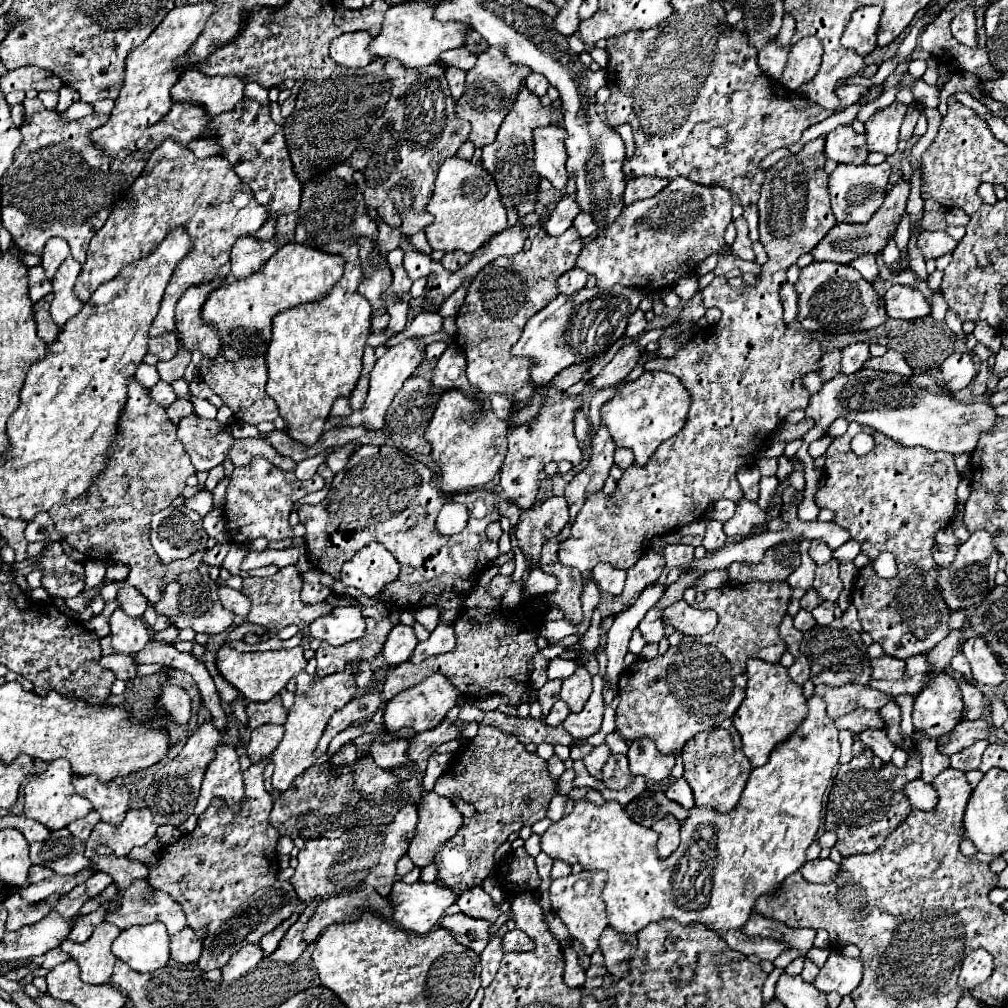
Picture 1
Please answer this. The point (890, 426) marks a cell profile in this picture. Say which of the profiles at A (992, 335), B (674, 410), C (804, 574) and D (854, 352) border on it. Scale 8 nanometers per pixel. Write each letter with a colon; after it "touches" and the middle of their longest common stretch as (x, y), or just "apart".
A: apart
B: apart
C: apart
D: touches (851, 373)

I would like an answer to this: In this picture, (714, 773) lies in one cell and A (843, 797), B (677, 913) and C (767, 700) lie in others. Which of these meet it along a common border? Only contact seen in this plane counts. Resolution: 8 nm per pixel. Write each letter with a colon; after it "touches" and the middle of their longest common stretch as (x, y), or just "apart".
A: apart
B: touches (741, 794)
C: touches (741, 743)

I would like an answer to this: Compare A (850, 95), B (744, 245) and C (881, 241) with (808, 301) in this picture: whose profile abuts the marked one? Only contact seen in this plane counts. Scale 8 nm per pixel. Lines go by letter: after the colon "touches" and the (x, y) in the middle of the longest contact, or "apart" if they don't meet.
A: apart
B: apart
C: touches (833, 262)

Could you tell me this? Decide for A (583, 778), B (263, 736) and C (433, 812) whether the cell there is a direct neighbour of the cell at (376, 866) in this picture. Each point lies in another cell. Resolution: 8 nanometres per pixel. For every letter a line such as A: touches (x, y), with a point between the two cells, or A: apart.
A: apart
B: apart
C: touches (417, 816)

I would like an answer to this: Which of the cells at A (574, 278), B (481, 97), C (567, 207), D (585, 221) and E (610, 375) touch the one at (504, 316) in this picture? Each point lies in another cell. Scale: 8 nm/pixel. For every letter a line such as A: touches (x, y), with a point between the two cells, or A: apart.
A: touches (560, 276)
B: apart
C: touches (552, 234)
D: touches (577, 232)
E: apart

